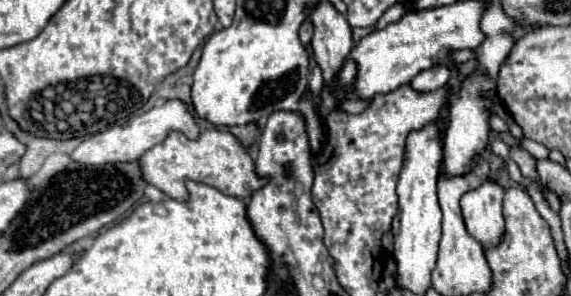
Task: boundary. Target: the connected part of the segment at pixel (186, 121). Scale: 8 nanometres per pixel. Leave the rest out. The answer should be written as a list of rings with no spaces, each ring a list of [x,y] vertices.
[[[178,99],[166,101],[162,107],[154,107],[154,109],[146,111],[138,117],[128,119],[122,125],[112,125],[106,131],[92,135],[90,139],[82,141],[70,153],[70,157],[72,157],[72,161],[84,163],[84,165],[112,165],[112,163],[120,163],[120,161],[136,161],[138,155],[142,155],[144,151],[148,151],[156,143],[162,143],[162,139],[166,139],[166,135],[170,131],[182,131],[190,139],[196,139],[198,133],[200,133],[194,117],[188,113],[186,105]]]

